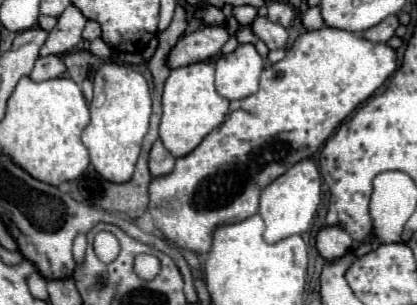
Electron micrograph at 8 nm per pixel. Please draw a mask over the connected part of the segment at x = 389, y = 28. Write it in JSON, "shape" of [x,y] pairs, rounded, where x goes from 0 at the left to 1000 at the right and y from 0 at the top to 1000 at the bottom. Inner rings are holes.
{"shape":[[[933,52],[914,79],[885,92],[875,105],[875,125],[894,131],[894,138],[928,138],[928,131],[938,131],[947,118],[947,98],[957,92],[957,79],[962,79],[957,52]]]}

